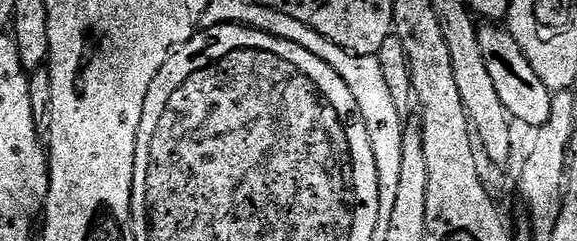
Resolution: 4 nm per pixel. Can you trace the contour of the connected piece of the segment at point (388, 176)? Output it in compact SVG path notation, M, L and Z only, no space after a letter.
M282 18L280 24L283 30L280 30L281 37L294 42L297 46L303 46L308 52L312 52L312 56L316 56L320 60L324 60L324 64L328 64L336 71L344 80L344 84L348 84L348 88L352 92L352 96L356 96L356 104L362 113L362 119L366 122L368 128L368 136L372 140L372 152L376 156L376 168L378 169L378 179L380 180L380 219L388 220L392 216L392 212L396 208L396 192L400 188L400 168L402 167L402 135L404 127L402 127L402 114L398 111L398 102L394 99L394 94L390 91L390 82L386 79L386 70L377 61L379 60L372 54L350 54L344 48L340 48L336 44L332 44L332 40L328 40L324 36L320 36L314 30L309 30L304 24L300 24L291 18Z

